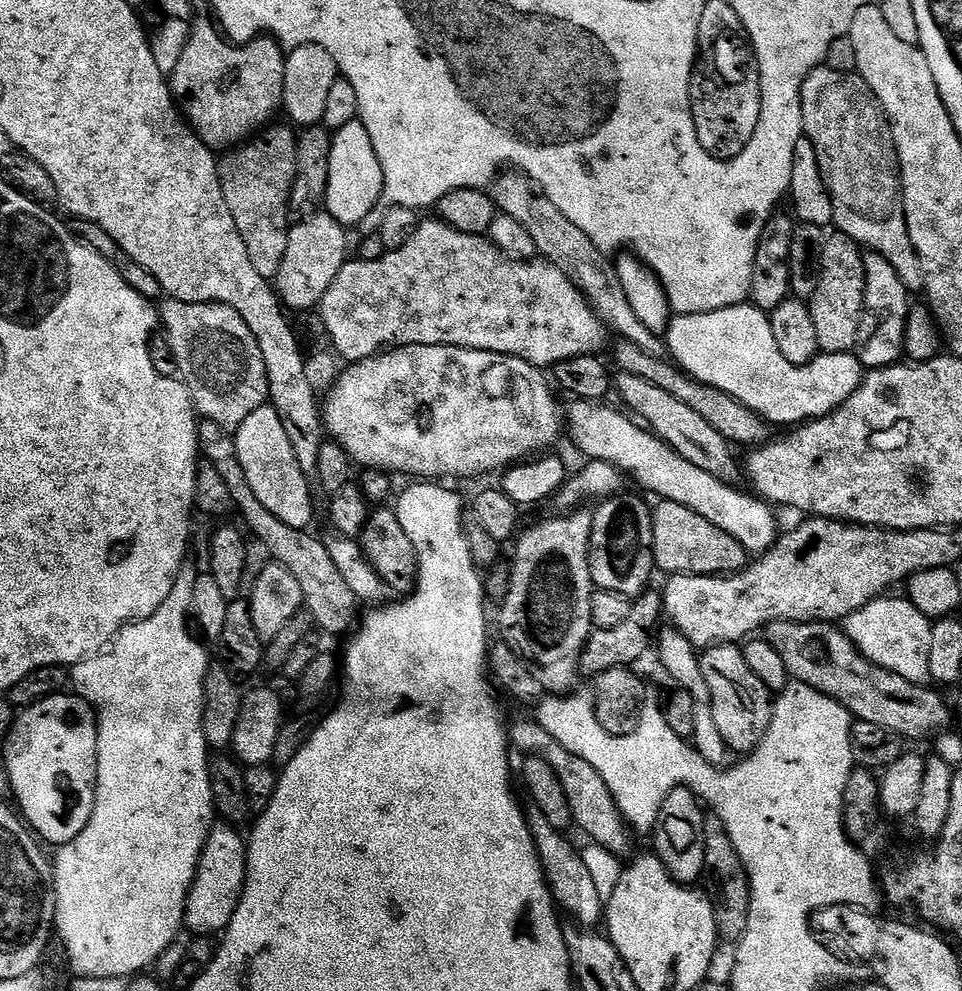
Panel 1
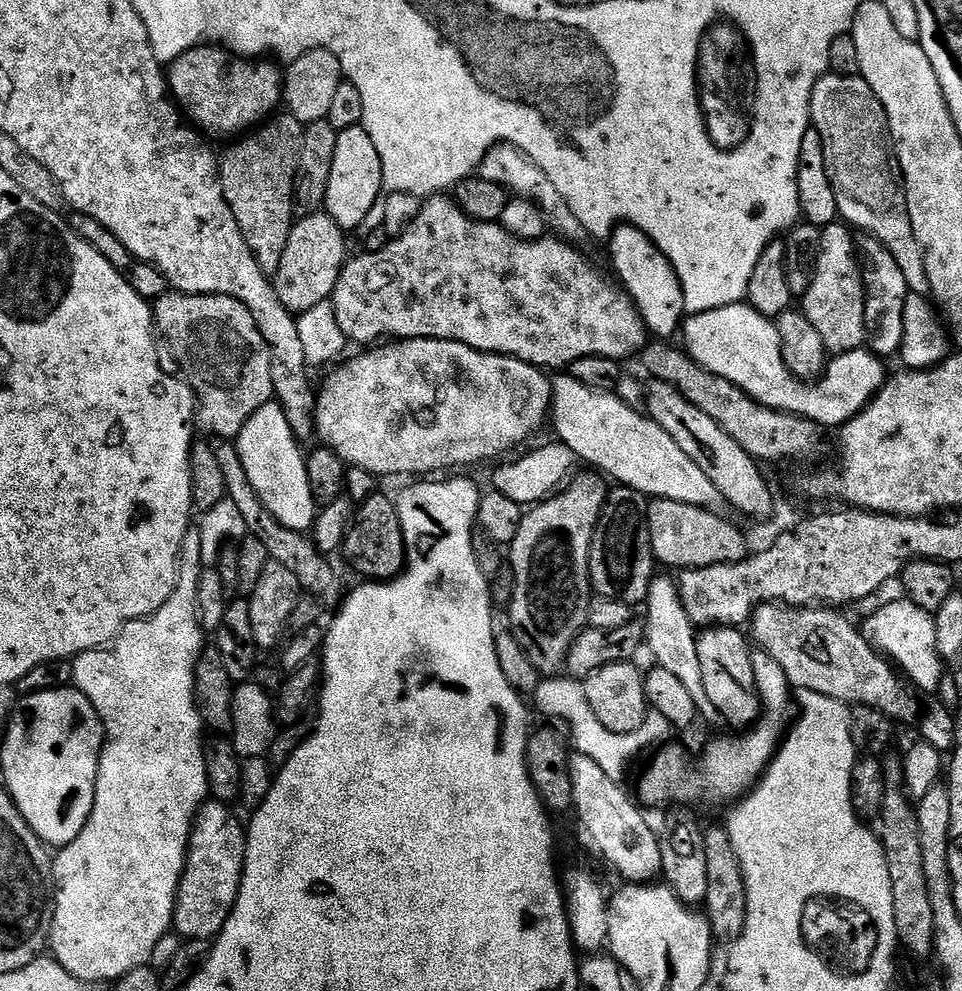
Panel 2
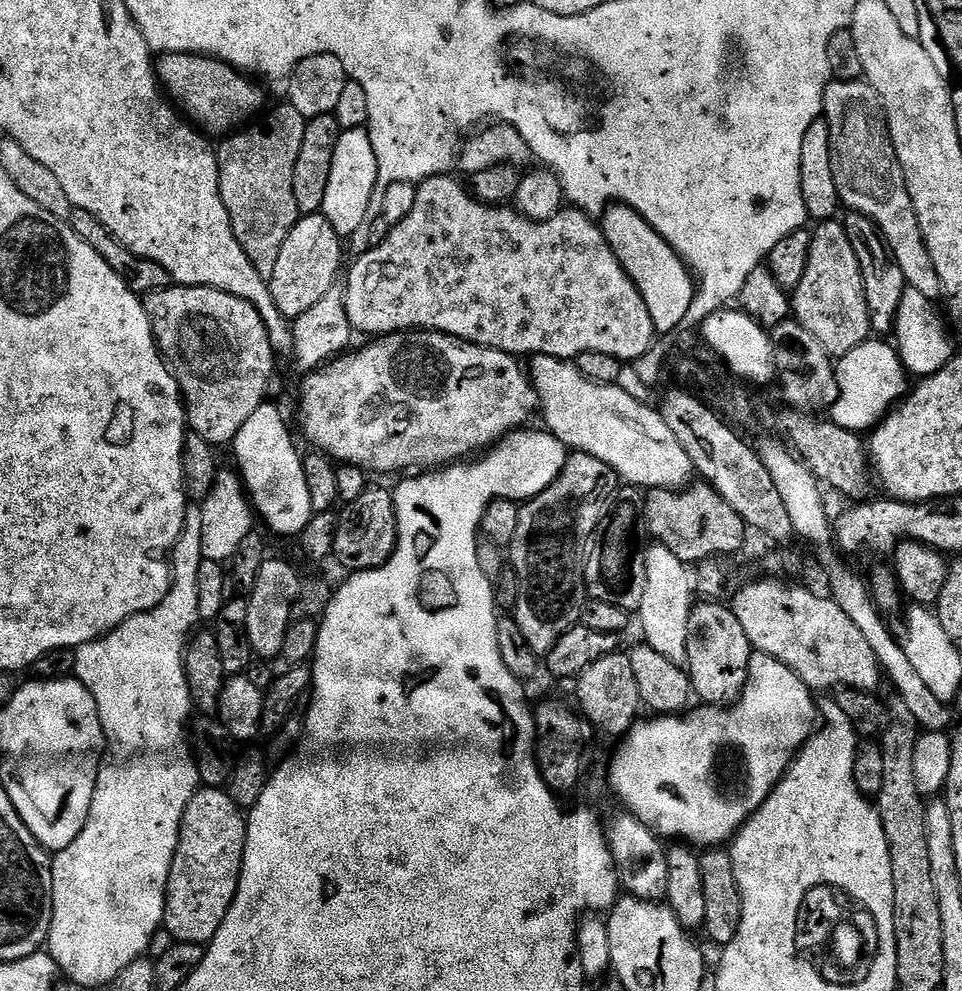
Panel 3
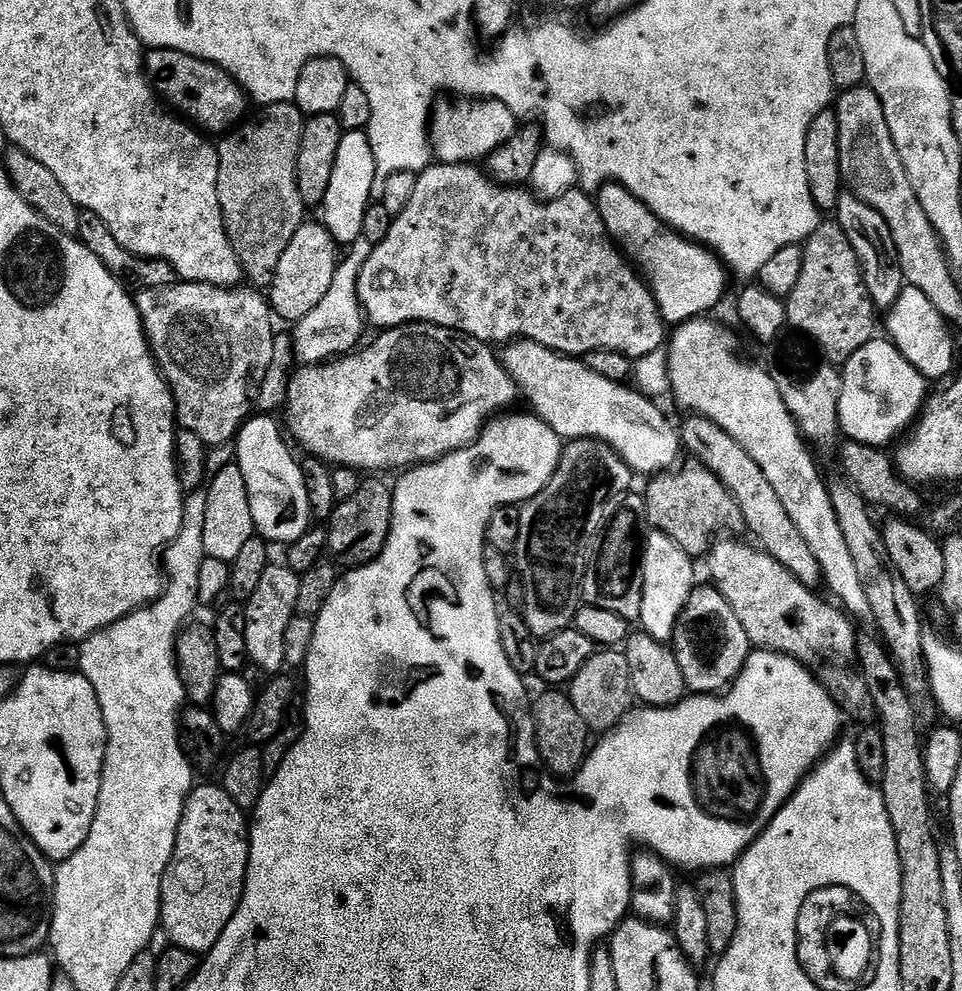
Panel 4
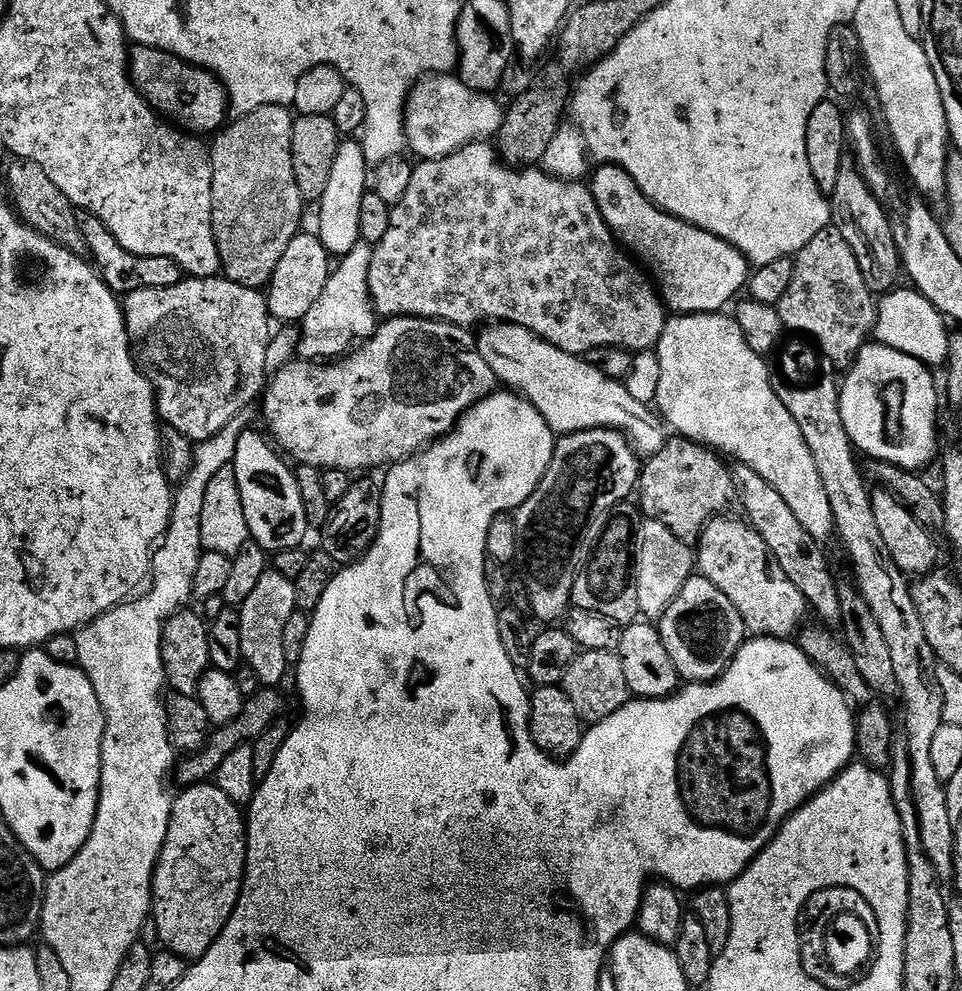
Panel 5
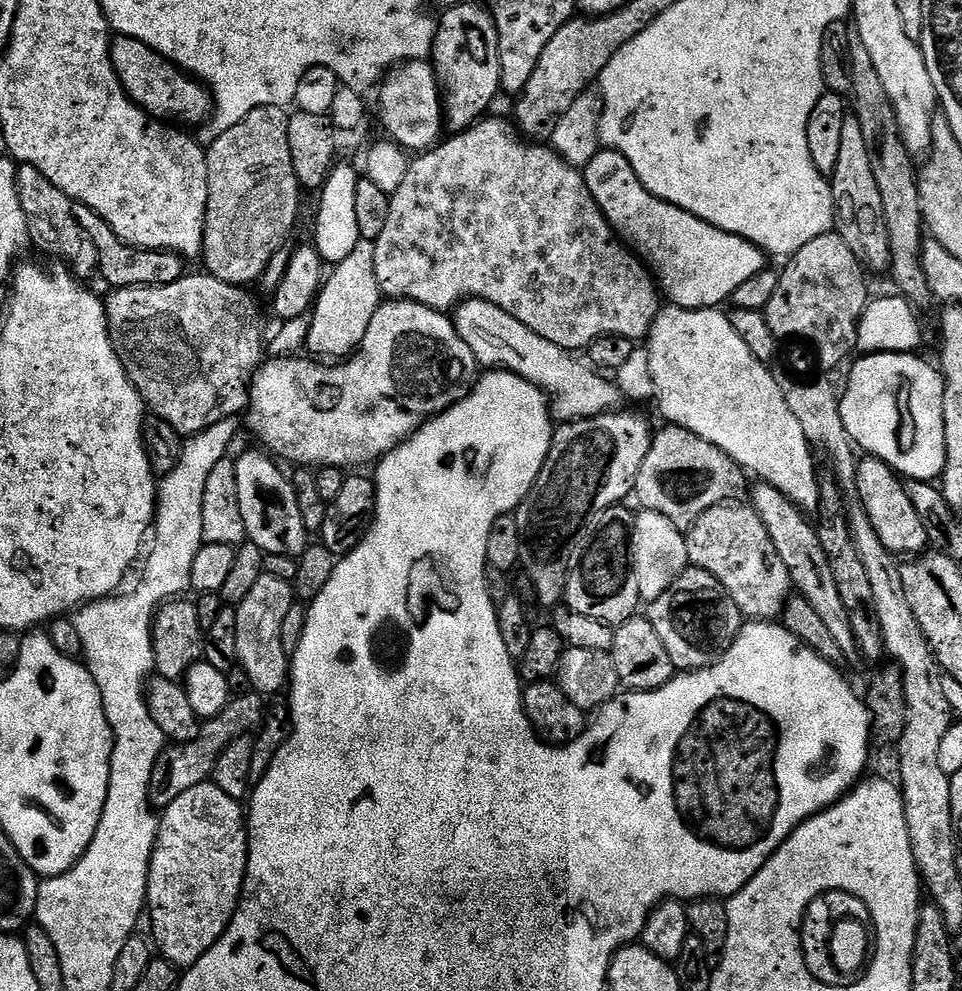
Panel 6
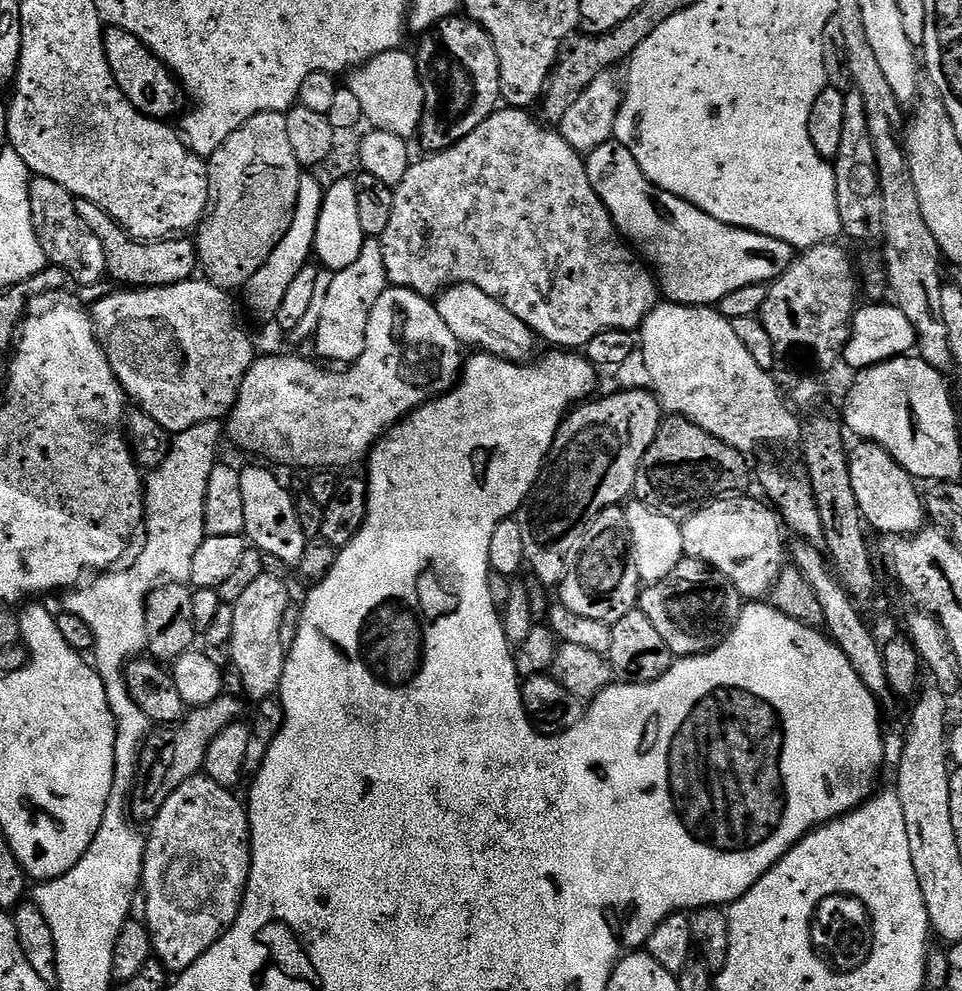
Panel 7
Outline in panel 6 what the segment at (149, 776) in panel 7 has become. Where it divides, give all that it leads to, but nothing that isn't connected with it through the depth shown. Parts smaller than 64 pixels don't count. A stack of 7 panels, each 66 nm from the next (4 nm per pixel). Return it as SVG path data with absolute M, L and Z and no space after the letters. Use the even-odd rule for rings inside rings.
M248 690L245 696L237 700L236 697L229 699L222 715L203 721L196 740L165 747L152 771L152 786L148 791L151 803L163 810L170 802L174 802L174 798L178 798L178 794L186 794L186 790L194 790L194 786L209 783L216 771L216 759L224 753L226 746L238 738L255 733L265 723L264 704L265 697L255 690Z

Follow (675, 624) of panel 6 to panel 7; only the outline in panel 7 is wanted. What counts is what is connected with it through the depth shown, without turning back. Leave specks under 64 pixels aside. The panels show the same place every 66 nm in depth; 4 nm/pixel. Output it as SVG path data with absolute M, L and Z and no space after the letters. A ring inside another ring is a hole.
M680 560L666 578L641 591L638 608L650 618L673 657L701 656L714 650L732 633L742 607L740 591L720 572L701 560Z

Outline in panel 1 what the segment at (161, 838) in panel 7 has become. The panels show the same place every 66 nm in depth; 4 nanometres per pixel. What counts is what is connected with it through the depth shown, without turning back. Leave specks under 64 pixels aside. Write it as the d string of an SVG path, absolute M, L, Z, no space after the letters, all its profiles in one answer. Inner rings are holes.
M220 822L208 833L208 840L200 855L200 864L196 868L196 877L188 891L184 903L184 928L192 931L193 937L215 937L227 928L246 882L248 869L248 846L245 837L235 832L235 827Z

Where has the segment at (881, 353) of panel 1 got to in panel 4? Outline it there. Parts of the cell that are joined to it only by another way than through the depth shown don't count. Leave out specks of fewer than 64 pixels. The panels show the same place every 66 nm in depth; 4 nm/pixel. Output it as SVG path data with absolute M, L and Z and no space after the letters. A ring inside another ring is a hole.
M844 194L836 203L834 220L842 226L846 238L850 238L850 246L854 246L854 254L860 263L862 278L866 282L866 290L870 294L872 305L878 310L889 310L902 294L906 281L896 257L892 235L882 214L866 206L866 202L862 202L857 196Z

